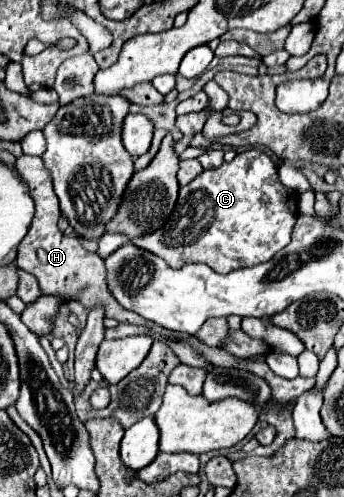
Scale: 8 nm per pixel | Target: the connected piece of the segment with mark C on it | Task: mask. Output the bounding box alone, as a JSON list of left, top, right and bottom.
[133,149,297,273]

